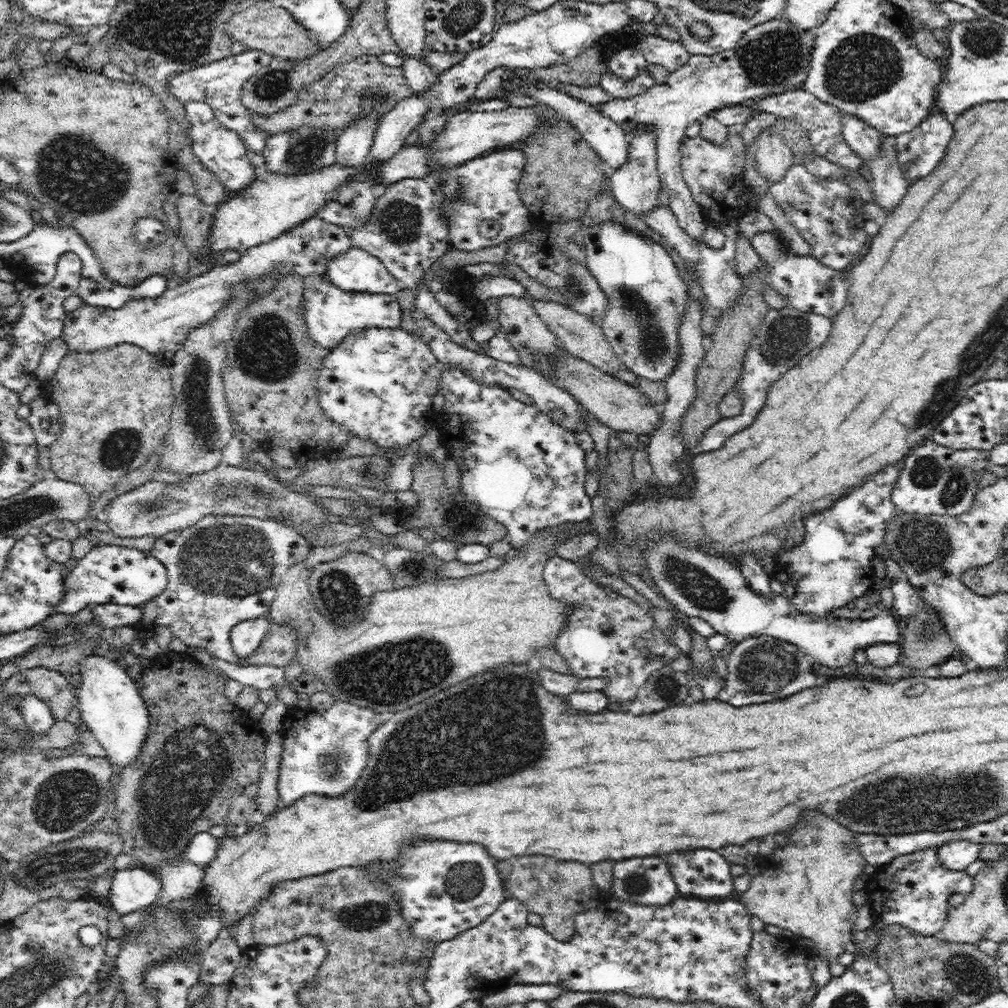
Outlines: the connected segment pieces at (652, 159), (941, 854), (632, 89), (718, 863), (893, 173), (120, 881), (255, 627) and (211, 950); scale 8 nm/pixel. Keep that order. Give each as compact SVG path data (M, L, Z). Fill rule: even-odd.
M638 126L632 132L625 132L628 141L628 160L620 168L616 168L607 180L611 196L615 198L625 210L636 214L648 214L650 210L658 208L658 194L660 194L661 180L657 171L655 132L651 126Z
M958 840L944 844L937 850L937 856L942 867L954 871L964 871L965 868L980 859L980 851L983 848L980 844L968 840Z
M606 71L601 74L601 81L599 85L606 91L613 99L628 99L632 96L646 92L648 88L654 86L654 78L649 71L641 72L630 80L618 79L618 76L612 75L612 71Z
M686 850L674 852L668 856L670 875L673 876L678 892L700 899L726 898L734 892L733 876L730 874L730 864L714 850Z
M882 135L880 153L868 160L865 168L874 202L887 212L887 216L902 202L911 183L900 168L895 153L895 139Z
M143 866L116 870L108 897L105 899L120 917L147 908L161 893L160 877Z
M264 616L238 622L230 630L230 643L232 643L234 653L239 656L241 661L246 656L250 656L262 644L262 638L266 636L270 625L270 620Z
M222 929L200 958L200 981L208 985L230 982L241 963L242 951L231 935L231 930Z

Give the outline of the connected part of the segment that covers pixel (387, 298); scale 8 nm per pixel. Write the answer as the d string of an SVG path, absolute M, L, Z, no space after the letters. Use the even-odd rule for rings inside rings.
M325 273L324 278L318 275L313 283L308 287L303 287L303 313L304 327L307 328L307 335L316 344L322 347L334 348L341 344L346 336L351 333L365 330L366 328L401 328L402 308L398 298L392 294L372 294L370 292L346 292L338 288L334 283L328 281L328 275Z

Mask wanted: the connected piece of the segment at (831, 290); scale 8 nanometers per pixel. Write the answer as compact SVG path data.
M772 231L757 232L751 238L752 246L766 263L769 286L786 297L788 307L799 312L812 312L826 318L835 318L846 305L847 282L844 273L822 264L812 255L798 256L788 250L787 241L780 241Z

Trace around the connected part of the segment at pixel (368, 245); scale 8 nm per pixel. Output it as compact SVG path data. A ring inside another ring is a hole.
M421 178L399 180L388 185L376 200L370 222L358 228L345 228L346 235L358 246L378 257L399 282L399 288L416 290L416 310L426 314L433 326L446 336L461 330L453 311L438 304L435 294L422 281L424 272L451 248L448 226L441 221L442 197Z

